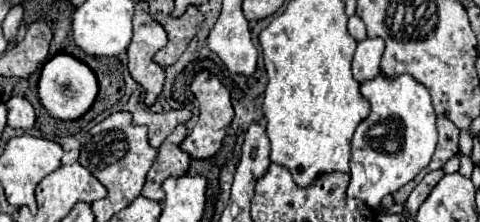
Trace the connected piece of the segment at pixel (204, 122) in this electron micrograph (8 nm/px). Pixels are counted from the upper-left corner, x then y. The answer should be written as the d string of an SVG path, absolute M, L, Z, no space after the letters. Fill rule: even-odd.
M200 71L200 73L194 77L190 89L192 89L194 97L196 97L198 103L200 103L200 117L198 117L196 127L194 127L192 133L182 141L180 147L182 147L190 157L194 157L194 159L208 159L208 157L212 157L216 151L220 151L222 139L224 139L224 135L226 135L226 129L228 129L228 125L230 125L232 119L234 119L234 109L232 109L232 101L230 101L230 91L222 85L222 81L220 81L218 77L210 75L208 71Z

